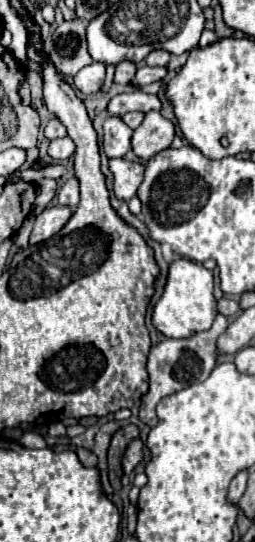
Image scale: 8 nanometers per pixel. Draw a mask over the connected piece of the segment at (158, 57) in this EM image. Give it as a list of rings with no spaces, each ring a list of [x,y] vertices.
[[[154,49],[148,57],[146,57],[146,63],[148,65],[154,65],[154,67],[166,67],[170,61],[170,53],[164,51],[164,49]]]

